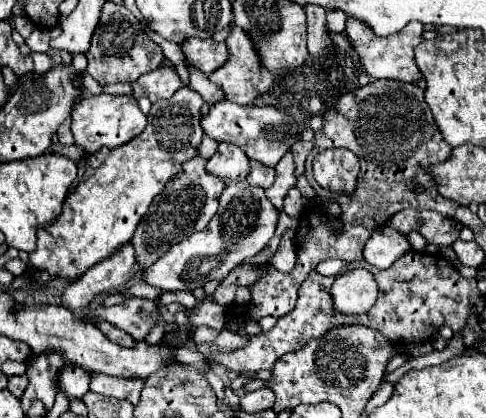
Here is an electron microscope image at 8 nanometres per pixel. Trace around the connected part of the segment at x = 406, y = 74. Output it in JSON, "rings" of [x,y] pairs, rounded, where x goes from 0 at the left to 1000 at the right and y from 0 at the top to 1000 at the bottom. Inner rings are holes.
{"rings":[[[714,43],[710,57],[710,81],[739,139],[739,158],[747,172],[755,172],[767,187],[792,187],[792,191],[821,191],[821,196],[858,196],[866,187],[866,172],[850,144],[850,120],[854,110],[870,96],[870,57],[862,53],[842,53],[837,67],[821,72],[813,86],[796,86],[788,96],[780,96],[780,86],[772,86],[755,62],[739,57],[739,48],[722,48]]]}

